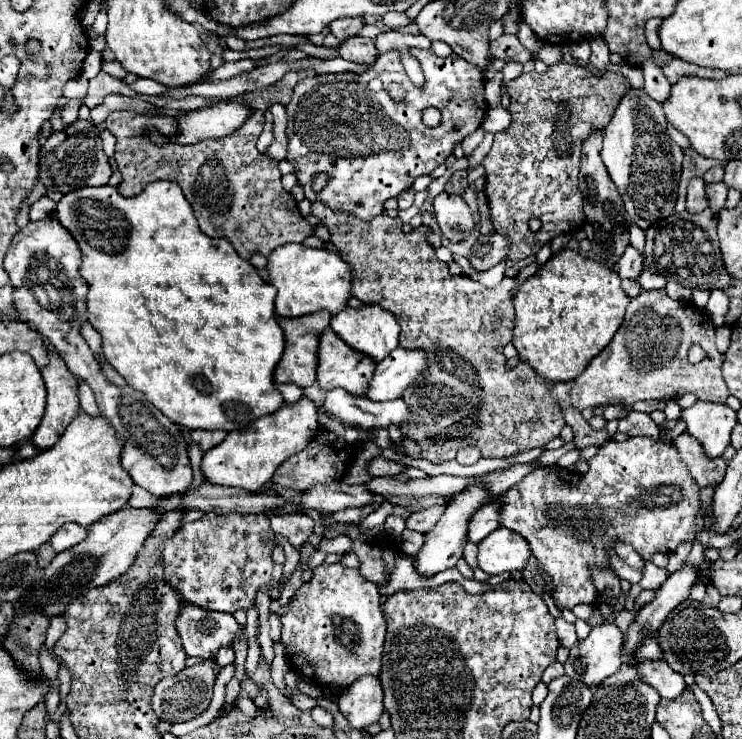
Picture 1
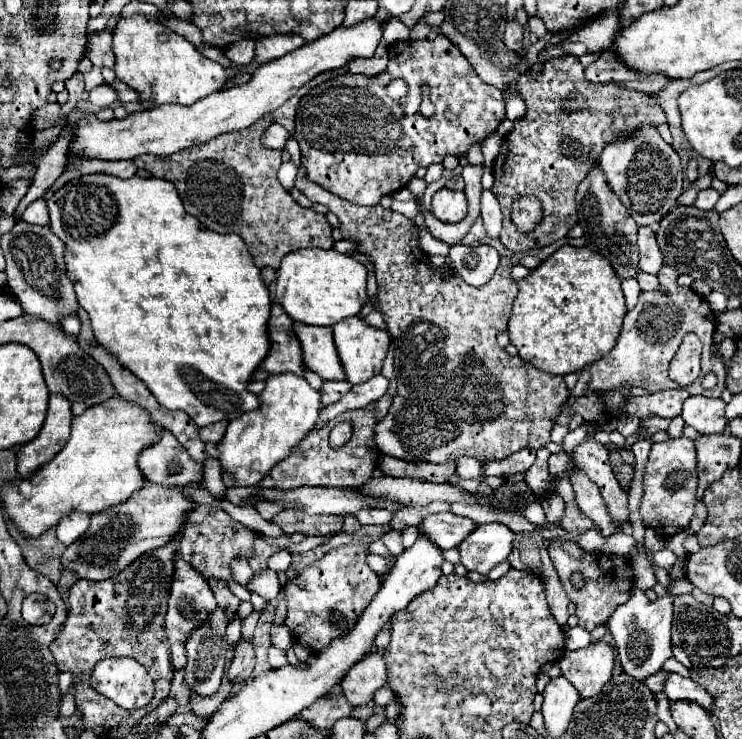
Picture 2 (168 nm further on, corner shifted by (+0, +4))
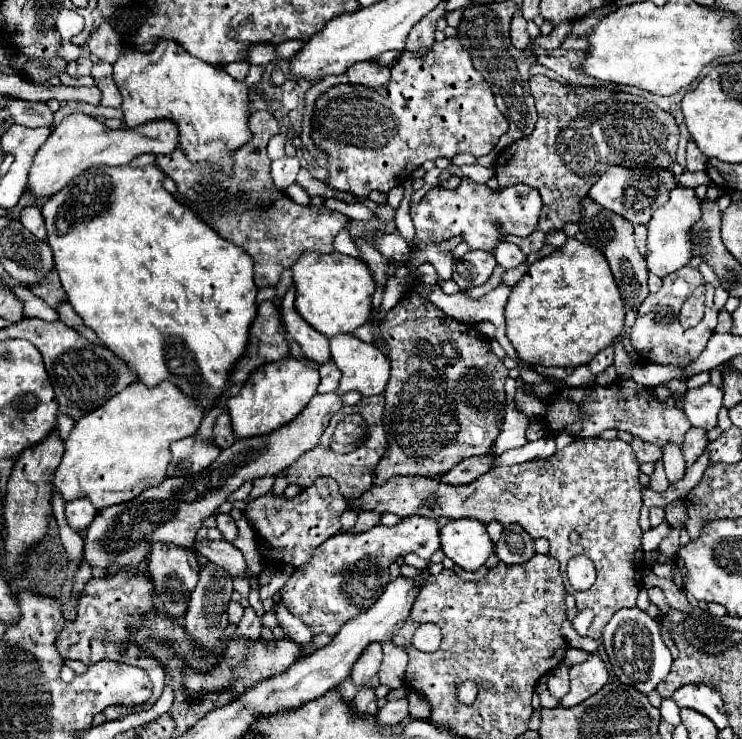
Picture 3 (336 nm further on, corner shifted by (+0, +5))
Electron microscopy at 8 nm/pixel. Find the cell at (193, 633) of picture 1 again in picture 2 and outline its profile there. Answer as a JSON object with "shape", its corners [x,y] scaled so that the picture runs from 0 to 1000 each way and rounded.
{"shape":[[[240,744],[235,747],[235,779],[232,779],[232,796],[229,796],[229,809],[226,809],[226,828],[224,828],[224,858],[226,858],[226,869],[229,869],[229,890],[232,890],[232,901],[237,907],[245,907],[251,901],[251,863],[256,861],[256,855],[261,850],[267,850],[272,842],[278,842],[278,836],[288,828],[291,823],[291,812],[288,804],[278,788],[278,782],[272,782],[272,777],[267,777],[267,771],[261,771],[261,766],[256,766],[253,760],[245,760],[245,755],[240,755]]]}

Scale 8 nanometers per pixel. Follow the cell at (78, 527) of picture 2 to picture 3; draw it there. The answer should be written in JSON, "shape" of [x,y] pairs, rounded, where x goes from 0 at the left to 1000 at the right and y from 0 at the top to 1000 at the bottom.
{"shape":[[[116,673],[105,678],[94,678],[89,683],[89,705],[100,719],[113,719],[127,700],[129,700],[129,689],[127,683],[121,683],[121,678],[116,678]]]}

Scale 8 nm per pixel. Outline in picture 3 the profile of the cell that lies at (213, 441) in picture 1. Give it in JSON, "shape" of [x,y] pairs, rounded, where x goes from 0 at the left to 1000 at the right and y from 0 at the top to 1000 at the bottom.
{"shape":[[[299,556],[299,562],[288,572],[288,599],[302,608],[302,605],[310,605],[315,597],[318,597],[318,591],[313,586],[310,562],[307,562],[307,556]]]}

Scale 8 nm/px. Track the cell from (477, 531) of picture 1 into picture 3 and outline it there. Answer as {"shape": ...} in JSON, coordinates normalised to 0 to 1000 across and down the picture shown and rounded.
{"shape":[[[569,697],[542,700],[528,713],[507,710],[491,721],[456,721],[437,732],[412,765],[396,773],[396,778],[380,794],[380,816],[396,835],[407,838],[420,851],[420,857],[450,859],[458,846],[504,819],[526,786],[526,762],[547,748],[561,748],[577,759],[590,743],[590,702]]]}

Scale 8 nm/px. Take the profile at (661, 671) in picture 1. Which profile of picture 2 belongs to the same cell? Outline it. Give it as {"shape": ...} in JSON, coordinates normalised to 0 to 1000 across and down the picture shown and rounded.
{"shape":[[[903,912],[898,920],[898,942],[911,950],[911,947],[925,947],[925,950],[938,950],[943,953],[949,961],[960,963],[962,950],[957,936],[951,936],[946,928],[941,928],[933,917],[922,917],[916,912]]]}

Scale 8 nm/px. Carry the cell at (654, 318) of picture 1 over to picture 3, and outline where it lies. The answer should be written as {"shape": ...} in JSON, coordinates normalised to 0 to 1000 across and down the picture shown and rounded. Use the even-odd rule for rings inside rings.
{"shape":[[[919,361],[903,372],[898,372],[892,378],[892,391],[887,396],[876,396],[868,410],[863,415],[876,415],[876,424],[860,424],[857,437],[852,442],[849,451],[849,467],[857,472],[860,483],[865,488],[879,488],[879,491],[889,491],[889,494],[911,494],[911,497],[927,497],[933,488],[938,488],[938,483],[951,472],[951,464],[957,459],[957,453],[962,451],[965,442],[965,432],[968,432],[968,418],[960,410],[962,402],[962,388],[949,383],[946,372],[941,369],[941,364],[933,361]],[[949,386],[949,402],[951,402],[951,424],[943,440],[938,440],[935,445],[919,445],[916,434],[914,434],[914,424],[919,418],[919,410],[938,394],[938,388]]]}

